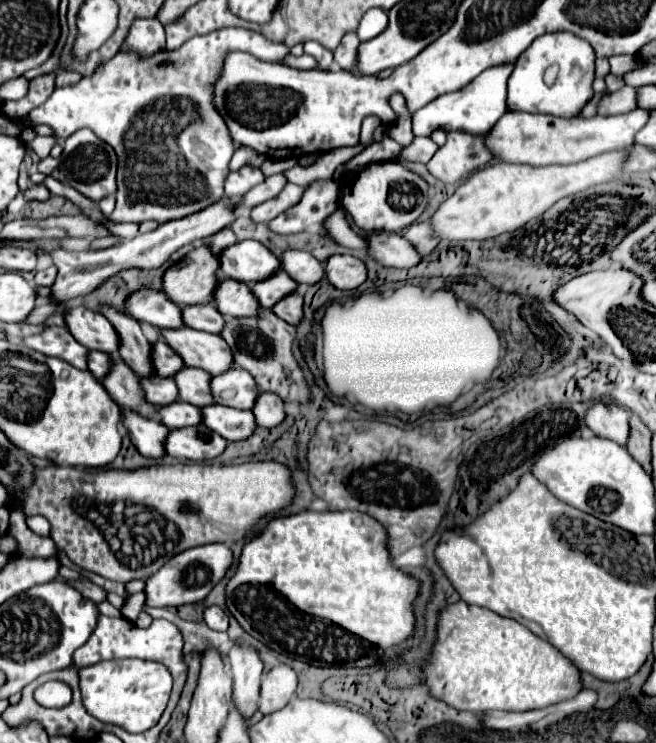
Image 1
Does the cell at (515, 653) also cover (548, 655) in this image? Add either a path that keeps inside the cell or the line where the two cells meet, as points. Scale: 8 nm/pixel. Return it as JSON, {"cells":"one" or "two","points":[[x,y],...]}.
{"cells":"one","points":[[532,659]]}

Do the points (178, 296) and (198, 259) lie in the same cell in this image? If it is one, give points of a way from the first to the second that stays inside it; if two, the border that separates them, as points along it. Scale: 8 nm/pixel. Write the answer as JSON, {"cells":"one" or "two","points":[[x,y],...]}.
{"cells":"one","points":[[196,267]]}

